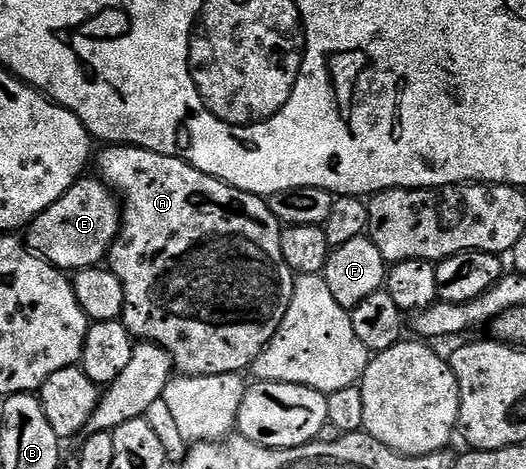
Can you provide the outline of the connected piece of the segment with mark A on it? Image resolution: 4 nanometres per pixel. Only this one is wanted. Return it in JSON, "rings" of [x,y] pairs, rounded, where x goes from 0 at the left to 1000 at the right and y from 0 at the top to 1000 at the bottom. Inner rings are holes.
{"rings":[[[209,307],[196,320],[202,322],[186,337],[184,369],[211,405],[228,414],[232,405],[236,424],[232,488],[205,544],[207,576],[232,599],[236,657],[226,684],[173,693],[160,725],[152,787],[188,825],[207,825],[251,770],[262,723],[297,729],[317,746],[340,800],[380,804],[473,791],[517,716],[525,716],[525,699],[532,699],[532,682],[548,665],[563,591],[540,554],[540,537],[532,537],[540,484],[515,452],[511,429],[380,367],[348,337],[238,307]],[[247,712],[257,712],[257,723],[247,723]]]}

